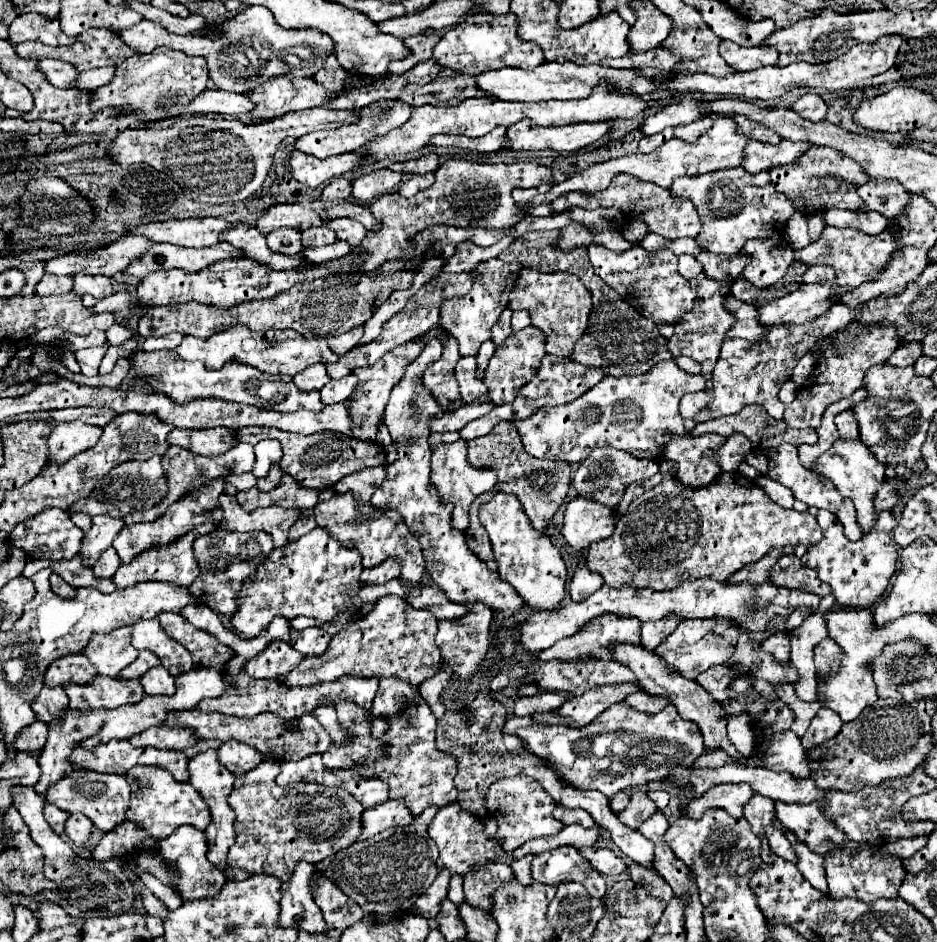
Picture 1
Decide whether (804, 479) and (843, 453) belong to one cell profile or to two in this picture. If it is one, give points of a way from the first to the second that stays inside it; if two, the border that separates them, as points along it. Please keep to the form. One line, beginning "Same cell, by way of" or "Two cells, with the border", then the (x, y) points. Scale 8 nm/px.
Two cells, with the border (811, 469), (811, 471), (816, 472), (821, 477), (827, 478), (842, 496), (851, 498), (854, 501), (857, 521), (863, 533)

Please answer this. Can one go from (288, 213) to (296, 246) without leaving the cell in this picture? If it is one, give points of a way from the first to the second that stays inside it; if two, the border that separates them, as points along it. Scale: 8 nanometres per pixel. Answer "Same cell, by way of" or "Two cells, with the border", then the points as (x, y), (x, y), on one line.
Two cells, with the border (266, 235), (268, 235), (272, 230), (275, 230), (279, 227), (292, 227), (296, 230), (301, 231)

